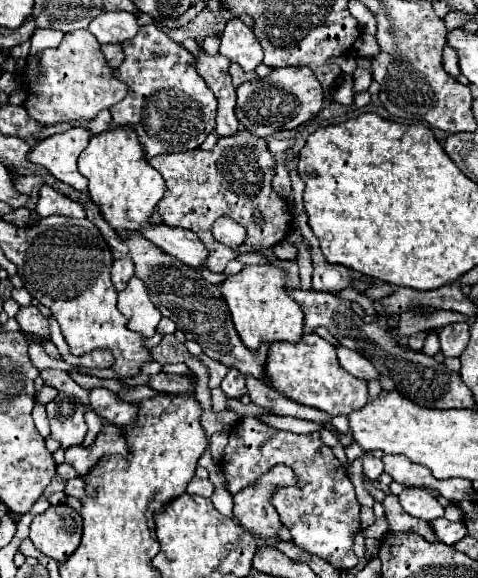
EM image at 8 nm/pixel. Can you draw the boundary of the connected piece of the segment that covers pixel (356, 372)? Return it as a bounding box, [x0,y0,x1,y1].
[338,346,378,382]

